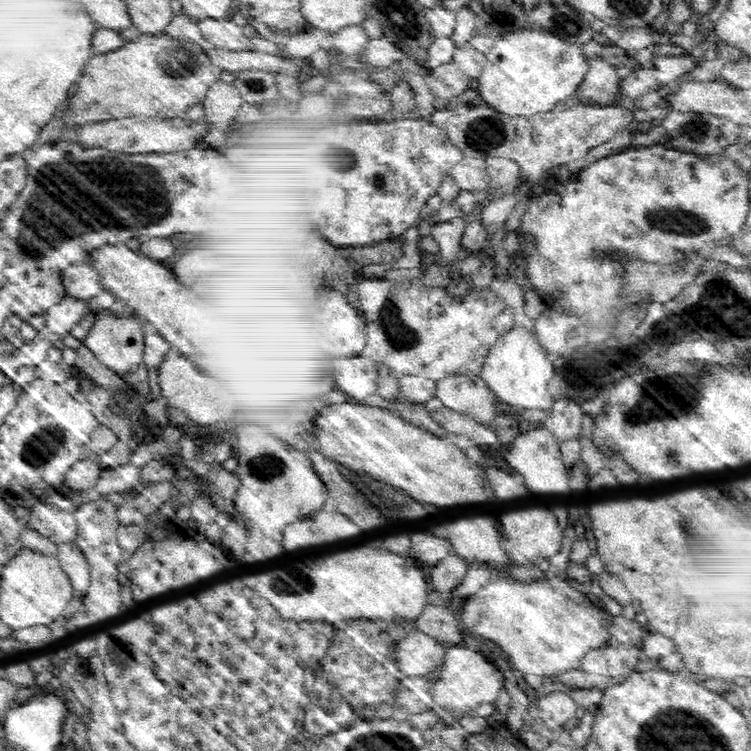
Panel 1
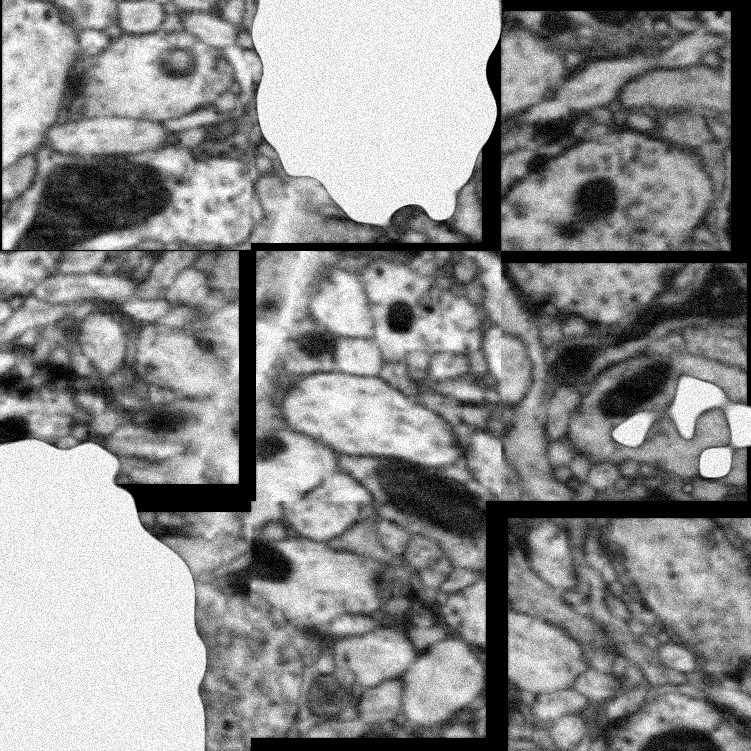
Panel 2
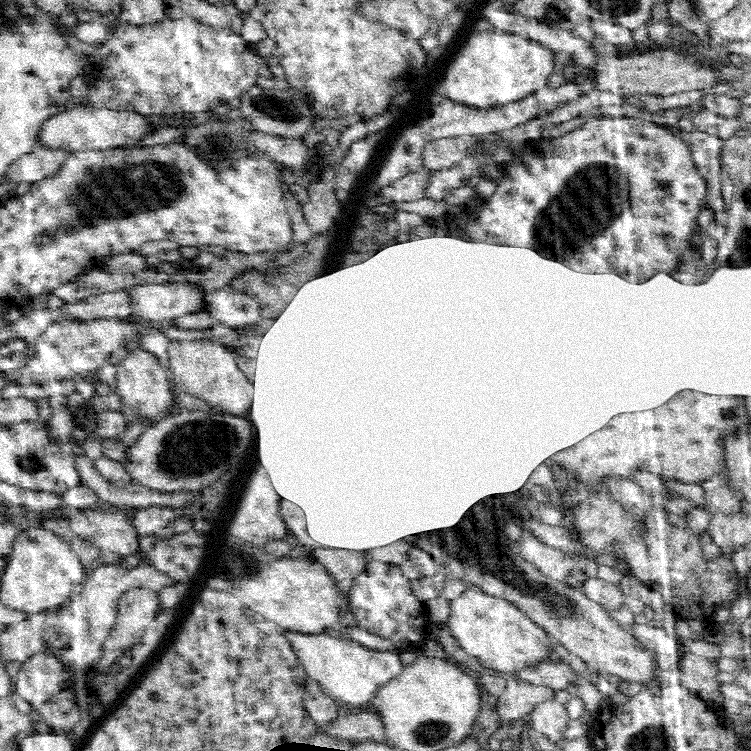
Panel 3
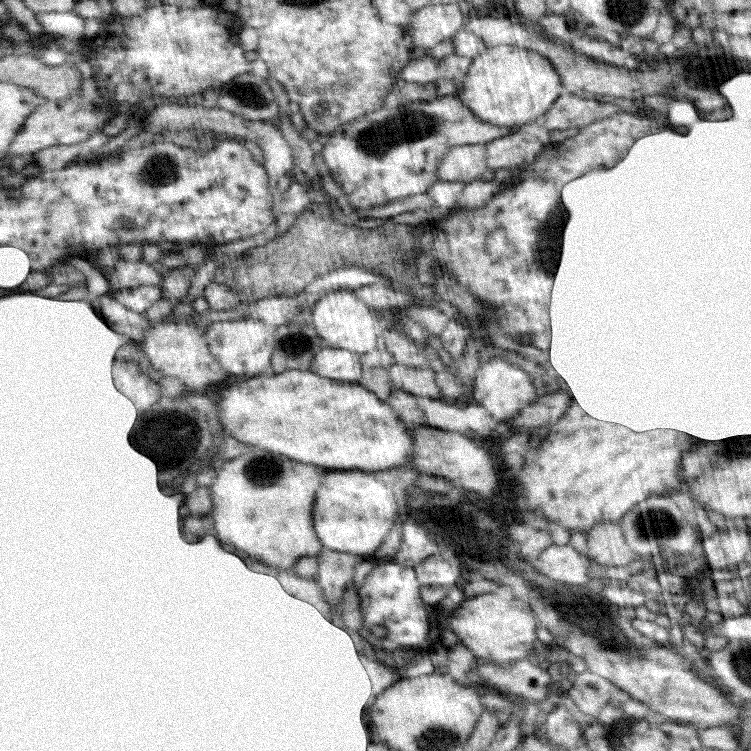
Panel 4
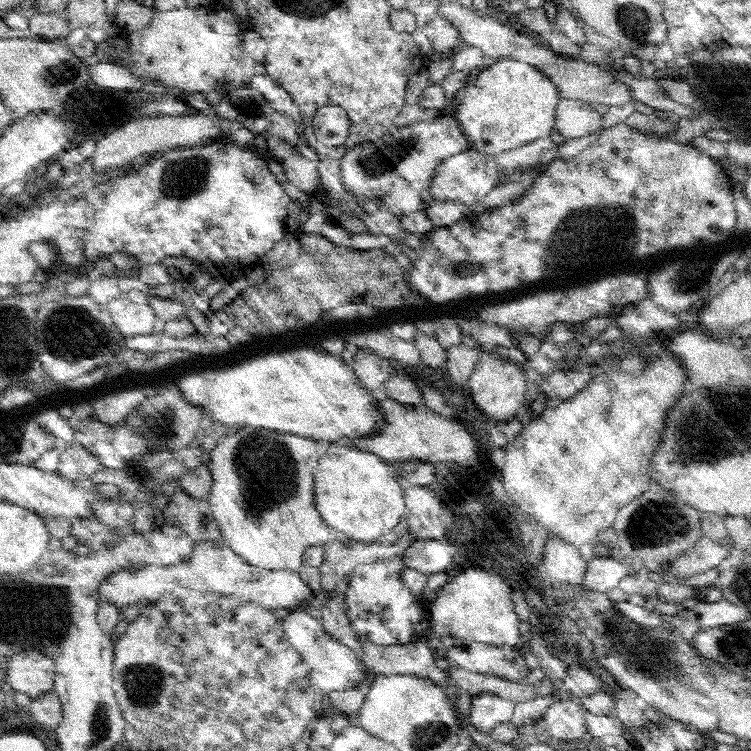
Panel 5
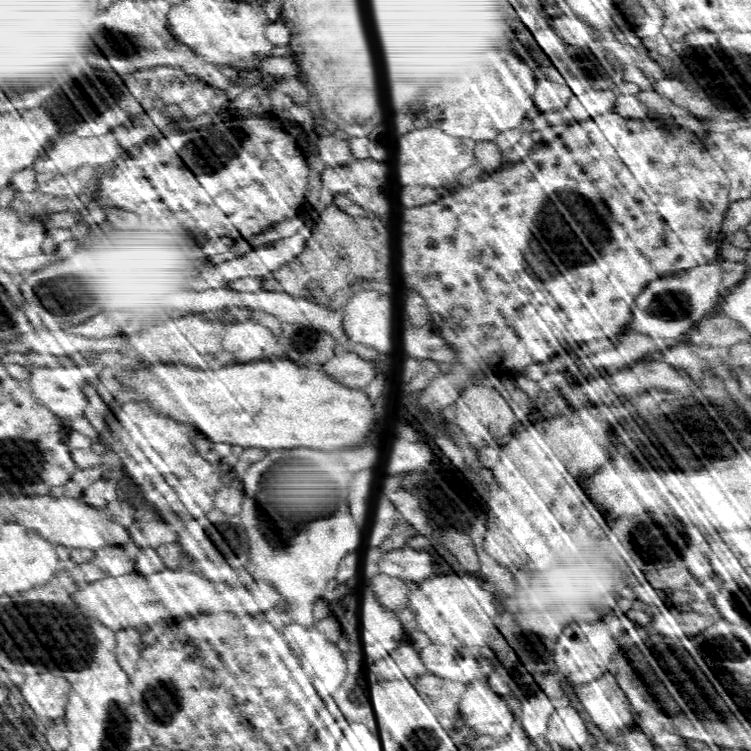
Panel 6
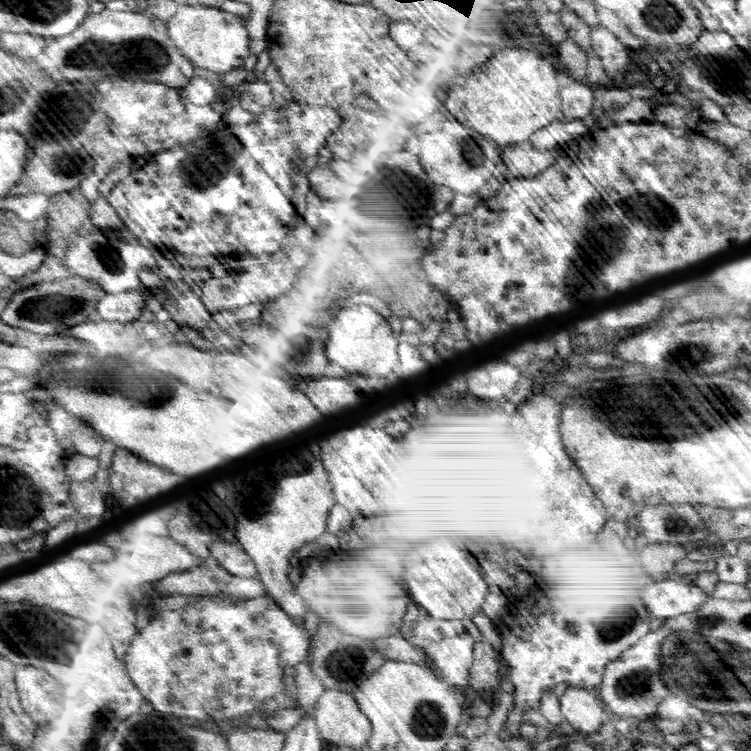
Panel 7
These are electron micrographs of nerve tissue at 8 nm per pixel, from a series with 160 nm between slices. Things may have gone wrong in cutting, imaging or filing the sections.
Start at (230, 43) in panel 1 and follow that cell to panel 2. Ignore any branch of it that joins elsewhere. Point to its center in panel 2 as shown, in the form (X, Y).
(216, 32)

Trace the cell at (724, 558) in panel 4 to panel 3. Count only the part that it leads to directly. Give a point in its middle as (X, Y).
(733, 531)

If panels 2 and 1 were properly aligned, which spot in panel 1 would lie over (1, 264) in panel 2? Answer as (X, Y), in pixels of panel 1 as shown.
(17, 277)

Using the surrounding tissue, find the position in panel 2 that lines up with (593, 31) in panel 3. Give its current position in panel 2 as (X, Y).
(590, 41)

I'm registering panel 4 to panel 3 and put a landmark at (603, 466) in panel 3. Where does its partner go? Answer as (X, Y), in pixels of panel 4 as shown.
(612, 471)

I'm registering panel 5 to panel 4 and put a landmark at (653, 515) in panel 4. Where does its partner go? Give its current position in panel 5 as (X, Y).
(651, 506)

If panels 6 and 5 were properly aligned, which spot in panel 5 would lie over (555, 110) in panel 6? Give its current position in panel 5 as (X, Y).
(573, 126)

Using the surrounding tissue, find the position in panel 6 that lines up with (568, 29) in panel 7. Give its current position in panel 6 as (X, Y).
(543, 29)

